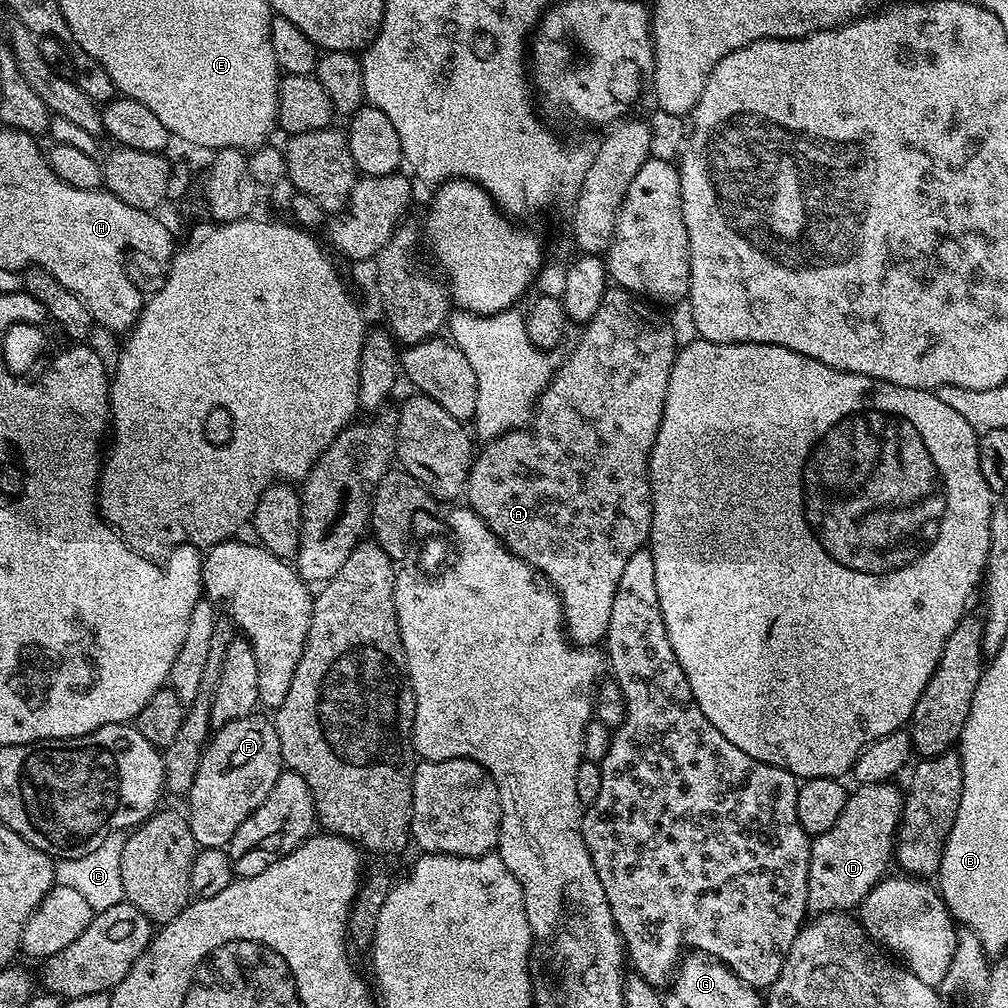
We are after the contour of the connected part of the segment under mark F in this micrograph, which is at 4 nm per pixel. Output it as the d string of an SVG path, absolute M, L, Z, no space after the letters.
M260 714L243 716L229 724L219 725L200 754L200 765L194 774L194 782L186 794L188 800L188 825L190 834L194 834L200 848L224 848L234 838L234 830L266 802L266 794L274 790L274 782L278 782L282 771L280 743L275 723L271 719L263 720Z

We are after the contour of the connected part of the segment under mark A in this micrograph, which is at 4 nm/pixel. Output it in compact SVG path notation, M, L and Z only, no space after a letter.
M609 286L604 292L602 306L598 306L598 314L594 314L594 318L589 320L586 327L581 331L585 332L581 334L580 341L576 344L576 349L574 349L565 360L562 360L555 374L552 375L552 381L544 387L544 393L541 394L540 399L536 401L536 407L530 421L530 426L513 428L512 431L503 432L501 436L496 436L492 440L487 441L487 443L483 445L484 449L482 449L481 452L479 449L479 451L475 453L472 461L472 472L468 476L468 487L466 489L467 507L474 509L478 514L478 518L482 518L482 522L486 522L488 529L493 532L515 556L522 558L535 572L540 573L540 575L552 585L552 589L556 591L556 595L559 596L560 602L564 606L564 626L568 633L568 638L573 644L581 648L590 648L599 645L599 640L601 643L601 641L607 637L608 627L610 626L610 610L614 610L614 590L618 590L618 578L622 578L622 569L625 568L626 562L630 562L630 554L634 554L639 548L643 548L648 544L648 535L652 529L652 484L648 480L648 459L650 458L652 447L656 441L658 426L662 422L666 386L670 382L670 370L674 366L678 351L678 343L676 344L676 336L678 336L677 329L673 328L671 319L669 319L665 313L663 316L659 310L661 311L659 307L653 306L647 299L637 296L635 292L628 292L624 288Z

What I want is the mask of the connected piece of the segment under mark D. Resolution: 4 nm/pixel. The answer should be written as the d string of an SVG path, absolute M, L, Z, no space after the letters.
M892 782L856 786L849 791L846 806L842 806L842 814L838 814L838 822L834 822L828 832L812 840L808 875L809 913L848 912L855 909L864 901L866 894L870 894L873 886L884 879L889 871L888 863L891 865L894 860L896 832L900 829L900 819L904 813L904 798L905 793Z

